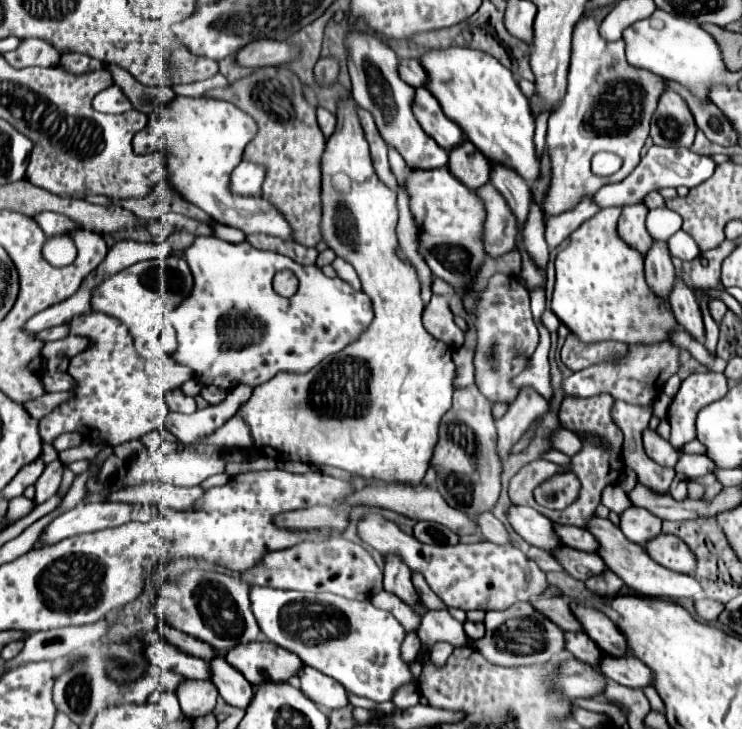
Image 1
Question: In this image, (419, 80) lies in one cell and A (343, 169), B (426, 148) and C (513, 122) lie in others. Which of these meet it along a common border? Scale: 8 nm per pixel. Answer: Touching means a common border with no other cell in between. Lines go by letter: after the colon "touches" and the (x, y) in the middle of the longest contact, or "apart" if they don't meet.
A: apart
B: touches (403, 78)
C: touches (427, 71)

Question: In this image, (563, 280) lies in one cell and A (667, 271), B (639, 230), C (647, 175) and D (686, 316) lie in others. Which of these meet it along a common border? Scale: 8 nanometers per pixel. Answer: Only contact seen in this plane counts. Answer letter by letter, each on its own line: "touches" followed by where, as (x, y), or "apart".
A: touches (649, 283)
B: touches (630, 245)
C: touches (611, 206)
D: touches (673, 313)

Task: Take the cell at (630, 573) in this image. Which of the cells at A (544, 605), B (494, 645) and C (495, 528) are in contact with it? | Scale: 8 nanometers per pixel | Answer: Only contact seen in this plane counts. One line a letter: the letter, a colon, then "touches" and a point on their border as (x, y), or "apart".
A: apart
B: apart
C: apart

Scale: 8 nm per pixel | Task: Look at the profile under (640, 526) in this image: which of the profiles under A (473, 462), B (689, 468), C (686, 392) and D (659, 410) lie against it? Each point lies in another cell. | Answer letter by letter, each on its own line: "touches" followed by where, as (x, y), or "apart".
A: apart
B: apart
C: apart
D: apart

